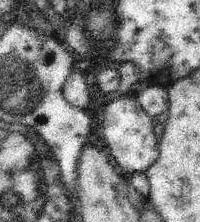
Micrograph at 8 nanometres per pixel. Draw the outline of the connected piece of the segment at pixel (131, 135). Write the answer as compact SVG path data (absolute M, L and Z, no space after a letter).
M127 95L107 105L104 136L118 164L134 173L147 173L160 160L161 139L156 135L154 117L137 98Z

